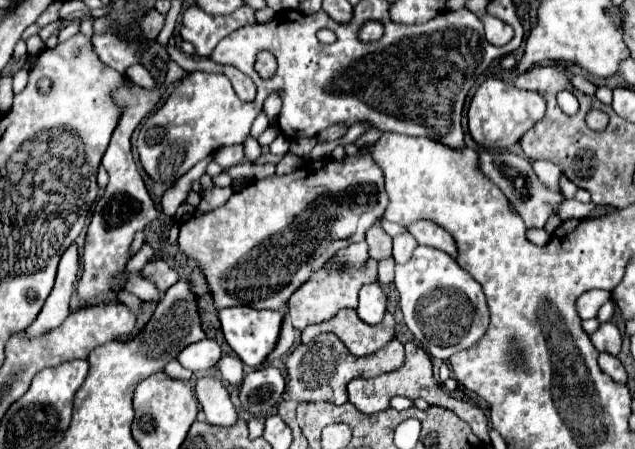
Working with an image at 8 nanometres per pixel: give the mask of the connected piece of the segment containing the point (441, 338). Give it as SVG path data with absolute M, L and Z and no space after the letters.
M417 246L413 258L407 264L395 264L395 286L401 296L399 304L407 328L421 342L421 346L439 360L447 360L451 354L473 346L479 340L479 334L487 330L489 308L485 304L483 292L479 292L479 284L449 254L443 254L441 250L431 250L431 246Z

